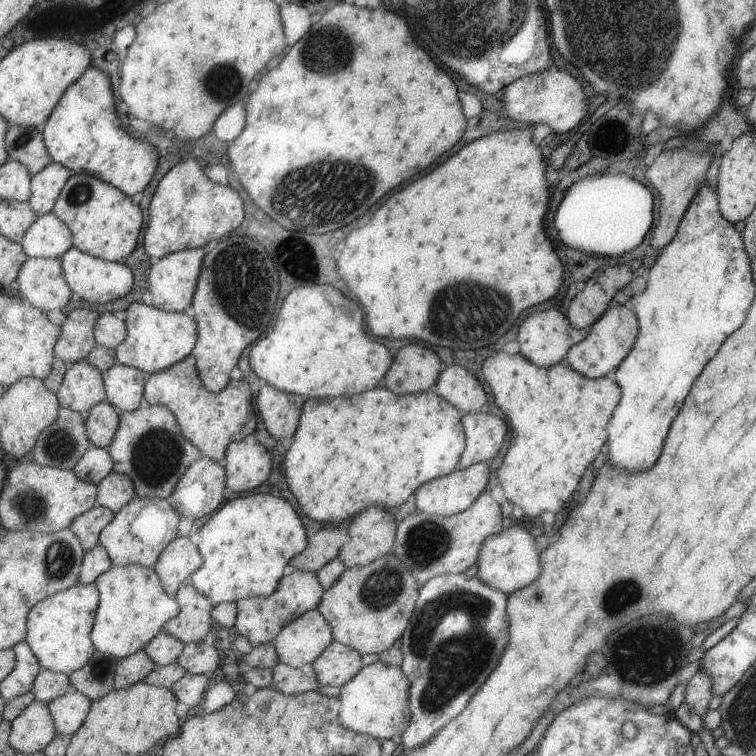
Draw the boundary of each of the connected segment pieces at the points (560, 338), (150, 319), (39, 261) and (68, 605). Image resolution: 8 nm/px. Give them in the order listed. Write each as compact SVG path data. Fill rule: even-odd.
M547 309L542 312L534 312L527 316L518 327L516 334L520 348L518 353L535 366L547 368L564 362L569 347L585 338L586 332L586 330L573 328L567 317L557 310Z
M141 302L130 304L125 314L123 321L126 335L114 348L117 363L138 368L148 375L165 370L191 354L196 341L196 324L192 318L183 313L162 311Z
M59 257L28 258L21 265L15 281L20 297L43 313L55 308L61 310L71 296Z
M95 583L75 584L37 602L26 616L25 642L43 670L71 674L85 666L95 651L90 639L95 609L98 607L98 590Z

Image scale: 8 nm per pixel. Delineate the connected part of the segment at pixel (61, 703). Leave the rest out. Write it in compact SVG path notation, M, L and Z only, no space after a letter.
M70 690L47 704L57 735L75 734L85 720L90 700L80 692Z

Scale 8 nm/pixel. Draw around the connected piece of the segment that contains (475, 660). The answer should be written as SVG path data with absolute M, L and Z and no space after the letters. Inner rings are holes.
M463 573L434 576L420 586L409 622L400 636L402 663L398 667L409 681L410 712L410 721L400 734L403 750L411 750L427 742L446 722L455 718L491 674L508 635L506 598L502 592L483 584L477 577L466 578Z

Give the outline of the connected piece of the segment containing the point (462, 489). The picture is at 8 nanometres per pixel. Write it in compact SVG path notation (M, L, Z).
M481 461L467 468L458 468L448 475L420 484L414 492L416 510L426 515L448 517L465 510L486 488L489 463Z

